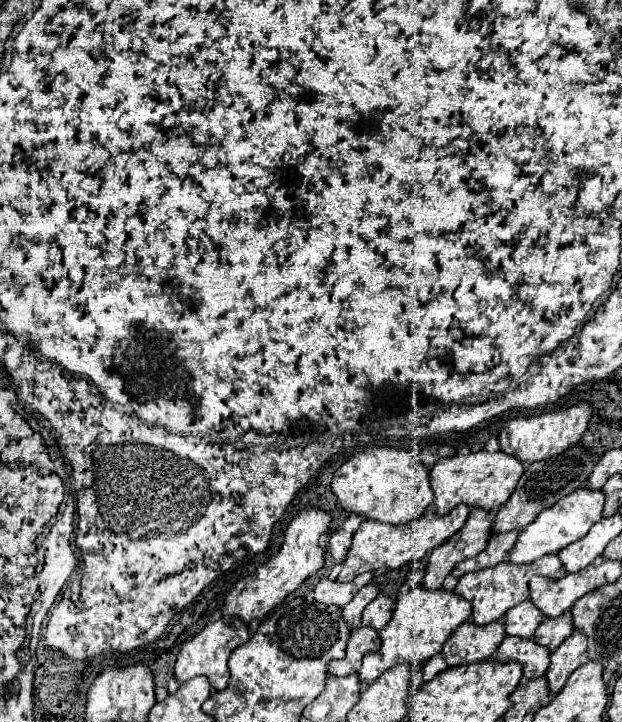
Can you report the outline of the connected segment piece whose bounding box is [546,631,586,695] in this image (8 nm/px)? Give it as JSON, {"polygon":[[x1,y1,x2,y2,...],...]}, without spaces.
{"polygon":[[574,631,556,651,550,653,546,681,552,695,562,691,566,679,584,663,584,655,586,655,586,637,580,631]]}

